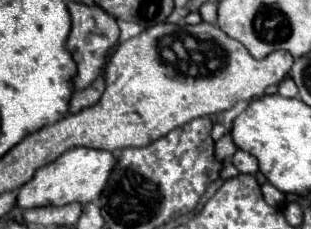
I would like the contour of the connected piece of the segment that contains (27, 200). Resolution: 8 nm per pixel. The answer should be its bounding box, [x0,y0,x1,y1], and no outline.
[16,148,114,208]

